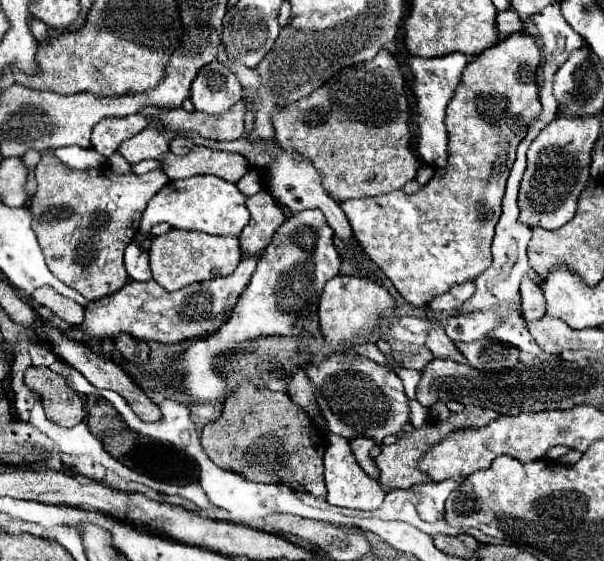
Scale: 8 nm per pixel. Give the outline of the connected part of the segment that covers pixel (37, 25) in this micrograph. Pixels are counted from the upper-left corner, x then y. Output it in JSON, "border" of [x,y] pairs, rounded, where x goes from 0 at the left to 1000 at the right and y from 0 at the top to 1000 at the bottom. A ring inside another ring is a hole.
{"border":[[[50,34],[46,41],[50,41],[50,55],[53,55],[53,62],[60,66],[60,73],[76,80],[79,70],[83,70],[83,62],[79,62],[79,48],[76,48],[70,37],[63,37],[63,34]]]}

